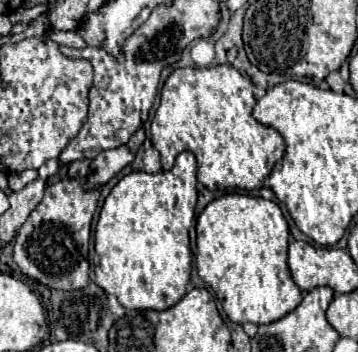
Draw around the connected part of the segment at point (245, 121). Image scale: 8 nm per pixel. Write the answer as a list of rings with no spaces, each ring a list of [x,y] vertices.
[[[218,64],[208,68],[176,68],[162,86],[160,106],[150,126],[152,144],[162,156],[162,168],[170,170],[174,166],[174,158],[182,150],[190,150],[198,160],[197,180],[210,192],[250,192],[262,188],[272,166],[284,156],[284,140],[272,126],[254,120],[252,108],[256,104],[256,98],[252,90],[254,84],[250,82],[250,78],[242,76],[230,64]]]

